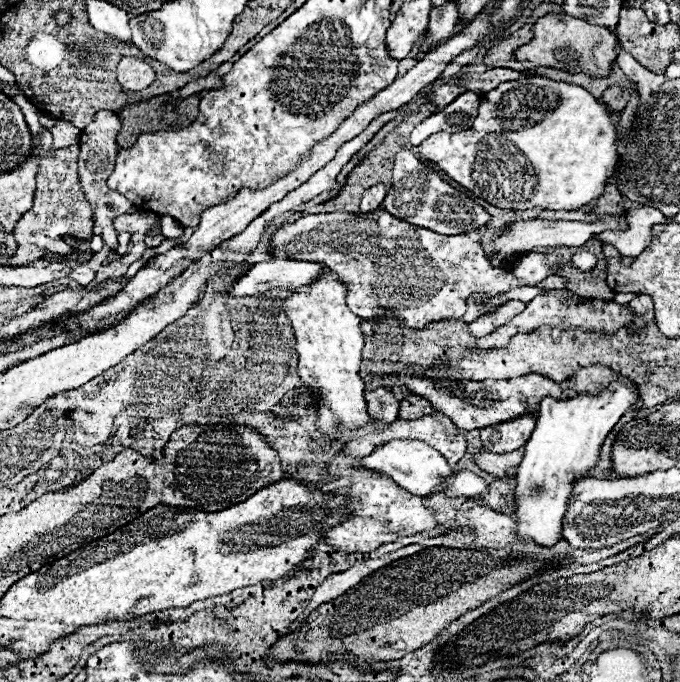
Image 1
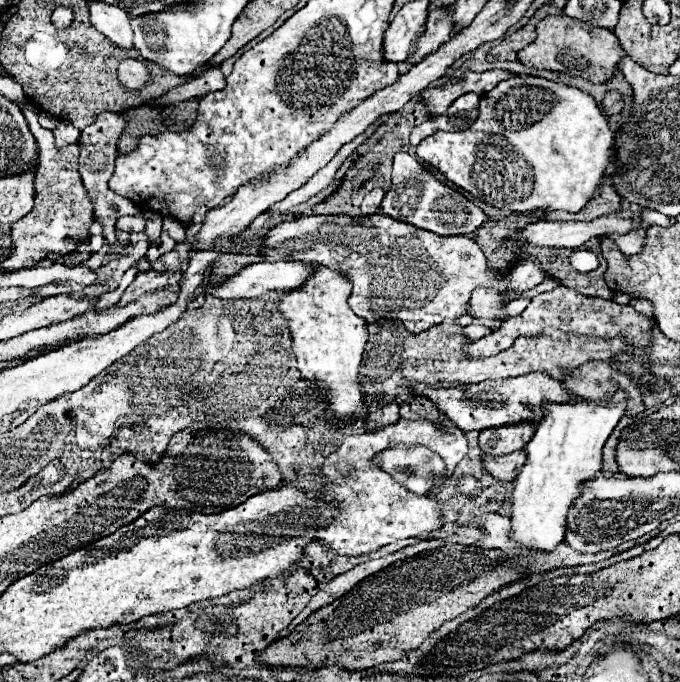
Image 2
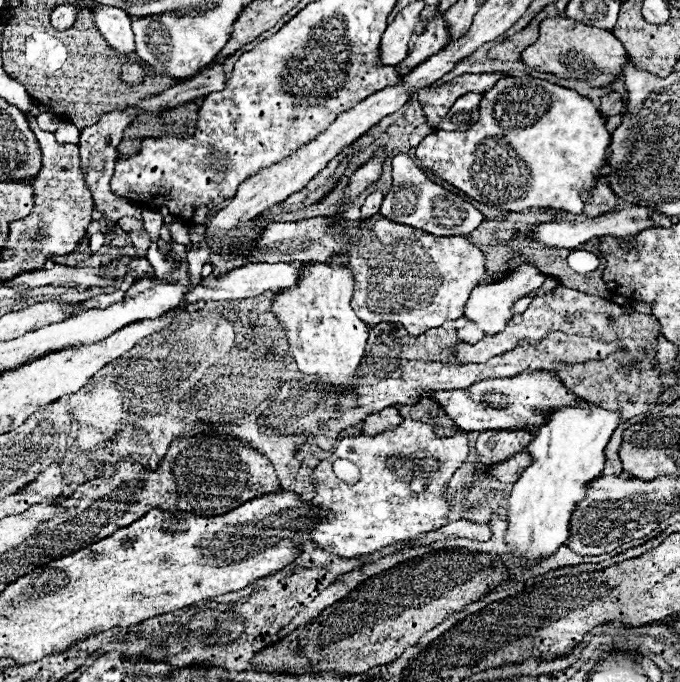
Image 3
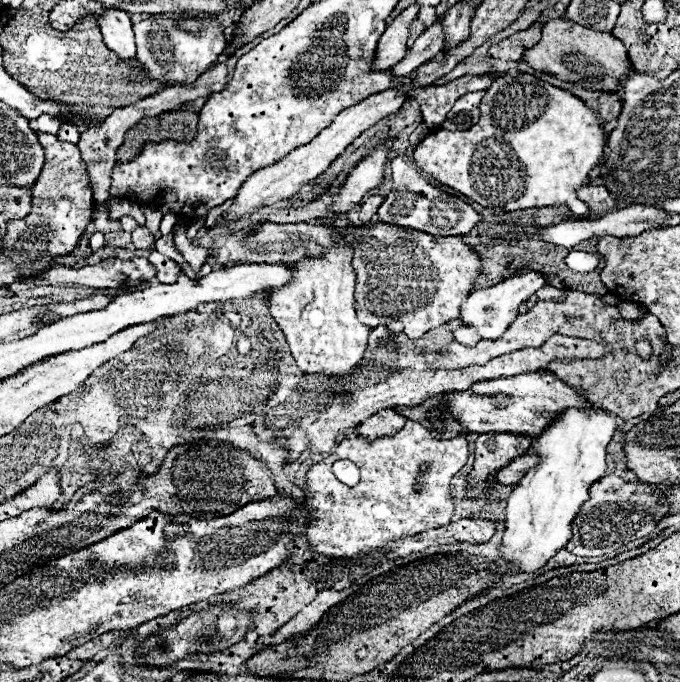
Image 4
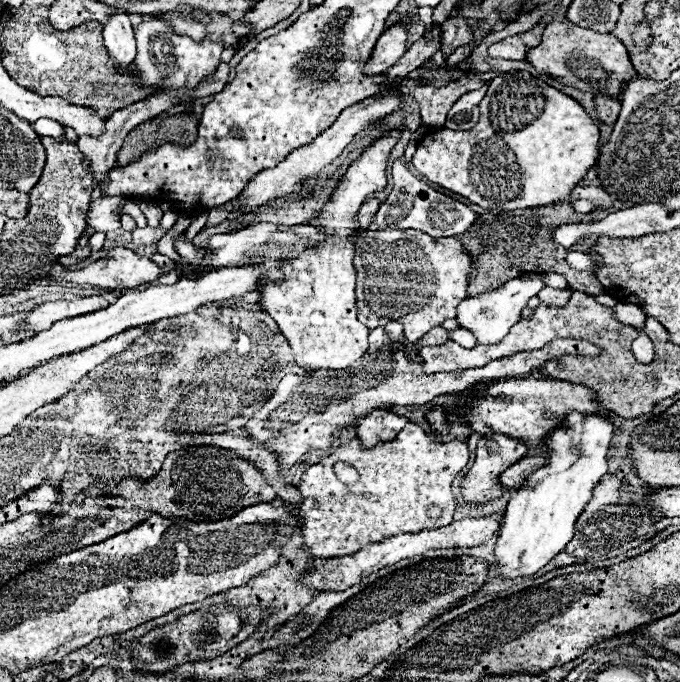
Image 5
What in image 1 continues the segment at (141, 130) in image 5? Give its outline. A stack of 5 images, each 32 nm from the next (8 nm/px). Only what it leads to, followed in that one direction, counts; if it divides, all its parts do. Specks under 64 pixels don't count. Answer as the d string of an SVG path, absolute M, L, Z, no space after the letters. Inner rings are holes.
M166 94L142 100L138 104L124 106L118 116L122 120L122 130L118 134L118 146L130 148L136 144L142 132L154 130L178 130L192 124L198 116L200 96L190 96L184 100L166 100Z

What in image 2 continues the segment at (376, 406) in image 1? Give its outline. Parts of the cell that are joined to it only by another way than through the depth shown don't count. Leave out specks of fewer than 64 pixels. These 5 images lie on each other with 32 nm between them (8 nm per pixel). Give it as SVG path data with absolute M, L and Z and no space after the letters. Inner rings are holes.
M390 402L386 404L384 408L376 408L376 410L370 410L368 418L366 418L366 430L370 432L378 432L390 424L396 424L400 420L400 414L398 414L398 404L396 402Z

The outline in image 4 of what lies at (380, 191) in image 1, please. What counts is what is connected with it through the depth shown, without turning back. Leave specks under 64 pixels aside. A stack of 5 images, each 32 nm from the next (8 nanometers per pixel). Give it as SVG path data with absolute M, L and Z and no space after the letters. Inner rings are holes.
M370 196L362 206L360 206L360 224L370 224L372 216L378 212L382 204L382 198L380 196Z

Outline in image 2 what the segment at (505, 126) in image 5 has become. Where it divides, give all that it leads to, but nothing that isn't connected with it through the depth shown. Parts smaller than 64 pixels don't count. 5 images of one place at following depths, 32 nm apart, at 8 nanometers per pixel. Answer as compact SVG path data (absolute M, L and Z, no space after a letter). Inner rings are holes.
M516 76L498 82L496 88L482 94L480 116L472 128L464 132L440 130L418 144L416 156L422 166L500 210L530 212L532 208L550 208L576 214L594 196L604 178L604 170L614 156L612 144L614 132L608 128L608 116L596 106L592 96L544 78Z

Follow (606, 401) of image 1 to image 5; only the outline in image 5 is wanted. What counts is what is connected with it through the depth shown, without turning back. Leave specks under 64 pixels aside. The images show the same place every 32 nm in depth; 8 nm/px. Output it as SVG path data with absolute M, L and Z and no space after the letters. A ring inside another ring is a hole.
M570 412L564 426L556 428L546 438L542 454L548 458L548 466L532 472L528 476L528 482L518 492L514 492L514 496L508 502L502 530L498 532L498 540L494 546L494 564L500 570L496 580L530 576L530 574L538 572L540 568L544 568L556 554L560 554L566 548L566 544L574 536L574 522L578 520L584 506L592 500L594 486L606 474L606 454L608 454L612 436L614 436L614 424L608 418L584 416L578 412Z

